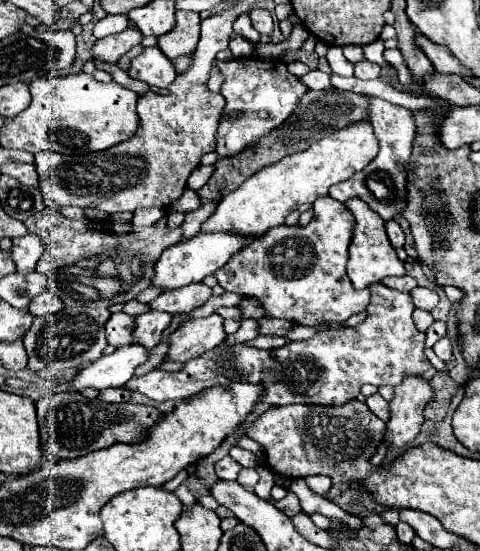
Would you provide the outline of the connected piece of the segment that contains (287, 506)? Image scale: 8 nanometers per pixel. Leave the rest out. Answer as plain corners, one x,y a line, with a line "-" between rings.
287,492
287,496
281,502
277,502
277,508
281,508
287,516
293,516
295,512
299,512
301,510
301,504
299,504
297,494
295,492

